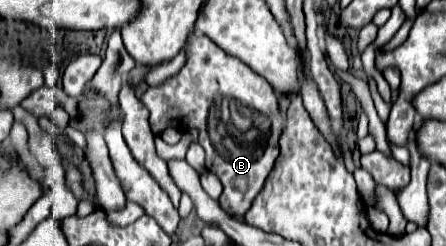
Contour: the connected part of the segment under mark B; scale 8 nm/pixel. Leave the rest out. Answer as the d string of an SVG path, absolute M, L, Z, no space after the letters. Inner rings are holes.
M191 33L187 41L185 67L175 77L167 79L163 85L149 87L143 93L141 101L151 113L149 121L151 121L153 133L161 133L169 125L179 127L183 131L191 127L199 129L199 145L205 149L205 155L207 155L205 167L211 173L215 173L223 183L219 205L223 203L221 207L225 207L231 215L245 215L245 211L249 211L251 207L251 201L261 191L263 181L271 173L273 163L279 155L279 137L285 127L285 113L279 109L279 95L273 93L273 87L263 77L253 73L243 61L221 51L221 47L217 47L217 43L213 43L205 35ZM211 125L219 133L219 137L213 139L213 147L211 147L211 135L209 135Z

